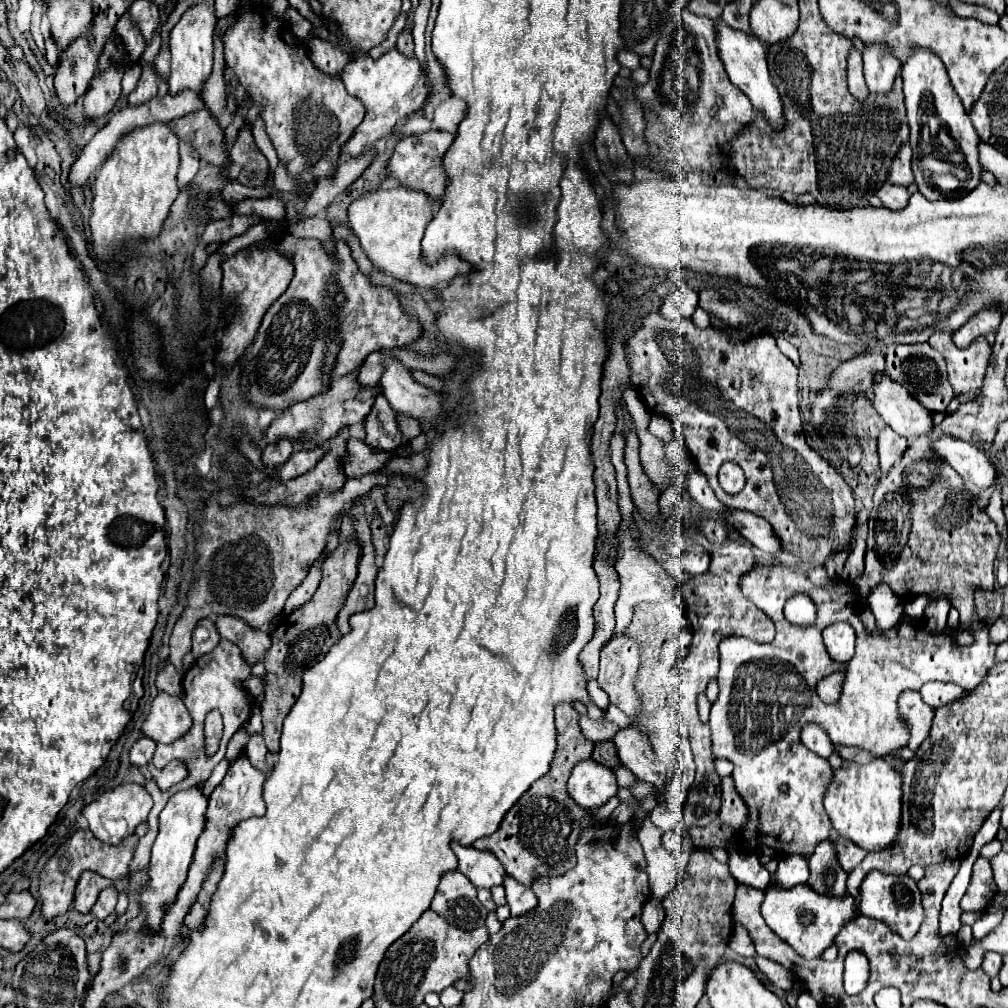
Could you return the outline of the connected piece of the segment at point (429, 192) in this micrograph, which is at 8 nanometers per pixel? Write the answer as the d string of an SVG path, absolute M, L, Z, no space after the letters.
M430 130L430 132L422 132L422 134L402 138L396 144L396 150L386 164L386 176L396 180L404 188L424 192L432 200L440 200L444 196L446 184L444 184L444 172L440 170L438 162L442 158L442 154L446 152L448 144L452 144L452 140L454 140L454 134L440 132L440 130Z

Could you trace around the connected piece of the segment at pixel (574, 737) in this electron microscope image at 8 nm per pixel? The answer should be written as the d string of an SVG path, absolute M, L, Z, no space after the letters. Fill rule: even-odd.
M556 704L556 730L558 730L558 748L554 754L554 760L550 764L548 774L544 774L540 780L528 788L526 796L526 822L524 822L524 796L506 812L500 828L486 836L476 840L472 846L478 850L492 852L506 872L514 876L524 886L532 884L534 876L558 876L568 872L576 866L576 854L574 844L580 834L580 818L582 808L568 796L566 792L566 780L572 772L572 766L582 760L590 758L594 744L586 740L578 726L578 712L572 704ZM526 828L526 836L524 836Z

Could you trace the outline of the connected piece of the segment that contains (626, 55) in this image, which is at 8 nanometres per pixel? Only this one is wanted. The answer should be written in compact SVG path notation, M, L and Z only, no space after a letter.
M622 50L618 60L620 60L622 66L626 66L626 68L630 68L630 70L636 70L636 68L640 66L640 56L638 56L638 54L632 54L632 52L628 52L628 50Z

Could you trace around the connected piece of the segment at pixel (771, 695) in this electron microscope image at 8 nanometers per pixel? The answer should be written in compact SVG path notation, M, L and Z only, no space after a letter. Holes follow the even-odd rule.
M764 566L756 568L740 578L740 590L746 598L770 598L770 612L772 620L776 624L776 638L770 644L760 644L750 638L742 636L726 636L720 642L720 670L718 670L718 700L712 704L708 728L712 734L712 754L714 758L726 758L734 764L734 788L738 790L740 798L744 800L748 812L756 810L756 832L762 832L766 836L772 836L772 848L781 854L800 854L810 858L816 844L830 836L832 824L828 814L822 806L824 788L832 776L832 768L828 760L820 758L818 754L810 752L802 740L800 730L808 722L824 724L824 728L840 728L840 742L848 742L848 746L858 746L874 756L884 756L892 750L904 748L908 744L908 732L898 716L898 696L902 690L920 690L922 684L930 680L942 680L942 682L954 682L962 686L964 690L972 690L980 680L986 676L988 668L994 664L994 650L996 644L988 640L988 626L991 626L1002 615L1002 596L996 590L977 589L974 593L974 605L976 606L976 618L972 622L974 630L974 644L972 646L960 646L958 650L952 648L952 642L946 634L932 634L926 628L920 628L918 622L912 622L908 616L904 616L896 626L882 632L878 626L874 632L868 632L860 616L856 614L858 604L858 592L854 586L844 582L842 578L832 580L830 586L818 588L806 578L806 570L796 566ZM796 592L806 592L816 600L818 606L818 618L812 626L792 626L782 610L786 598L790 598ZM832 622L848 622L856 630L856 652L848 662L836 662L830 658L824 640L822 630L830 626ZM844 672L844 684L842 692L836 704L824 704L816 692L816 684L834 674ZM782 768L794 768L808 776L786 776Z

